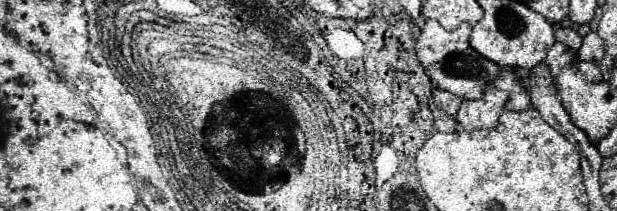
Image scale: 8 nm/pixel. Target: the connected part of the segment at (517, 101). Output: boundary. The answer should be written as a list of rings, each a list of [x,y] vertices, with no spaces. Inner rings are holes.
[[[523,91],[523,93],[513,93],[513,95],[509,97],[505,109],[509,109],[509,111],[525,111],[529,105],[531,105],[531,99],[529,99],[529,95]]]

